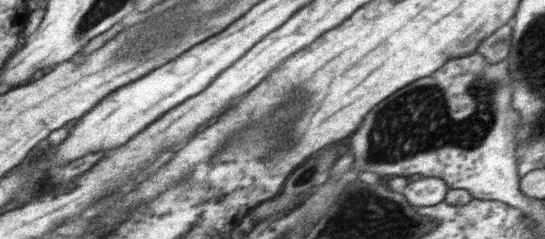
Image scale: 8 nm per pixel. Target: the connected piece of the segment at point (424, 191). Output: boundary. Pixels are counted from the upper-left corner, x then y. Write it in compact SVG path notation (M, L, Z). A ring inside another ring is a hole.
M423 177L405 185L400 193L412 207L433 206L444 200L447 189L441 178Z

